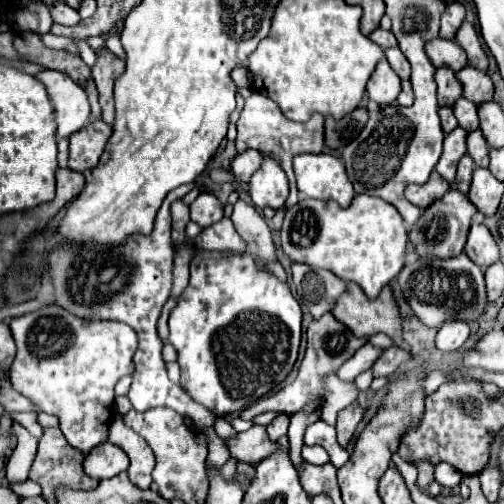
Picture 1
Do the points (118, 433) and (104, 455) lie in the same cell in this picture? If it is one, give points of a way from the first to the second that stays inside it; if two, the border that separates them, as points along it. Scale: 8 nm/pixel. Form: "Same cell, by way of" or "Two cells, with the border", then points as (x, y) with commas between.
Two cells, with the border (107, 442), (117, 445), (118, 447), (120, 447), (120, 449), (123, 449), (126, 452), (126, 455), (128, 455), (129, 457), (129, 467), (127, 472)

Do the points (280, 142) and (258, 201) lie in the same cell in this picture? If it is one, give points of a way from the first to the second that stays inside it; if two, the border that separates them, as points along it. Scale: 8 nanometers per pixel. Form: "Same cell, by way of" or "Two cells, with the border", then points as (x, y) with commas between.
Two cells, with the border (261, 152), (272, 155), (287, 175), (289, 197), (284, 209)

